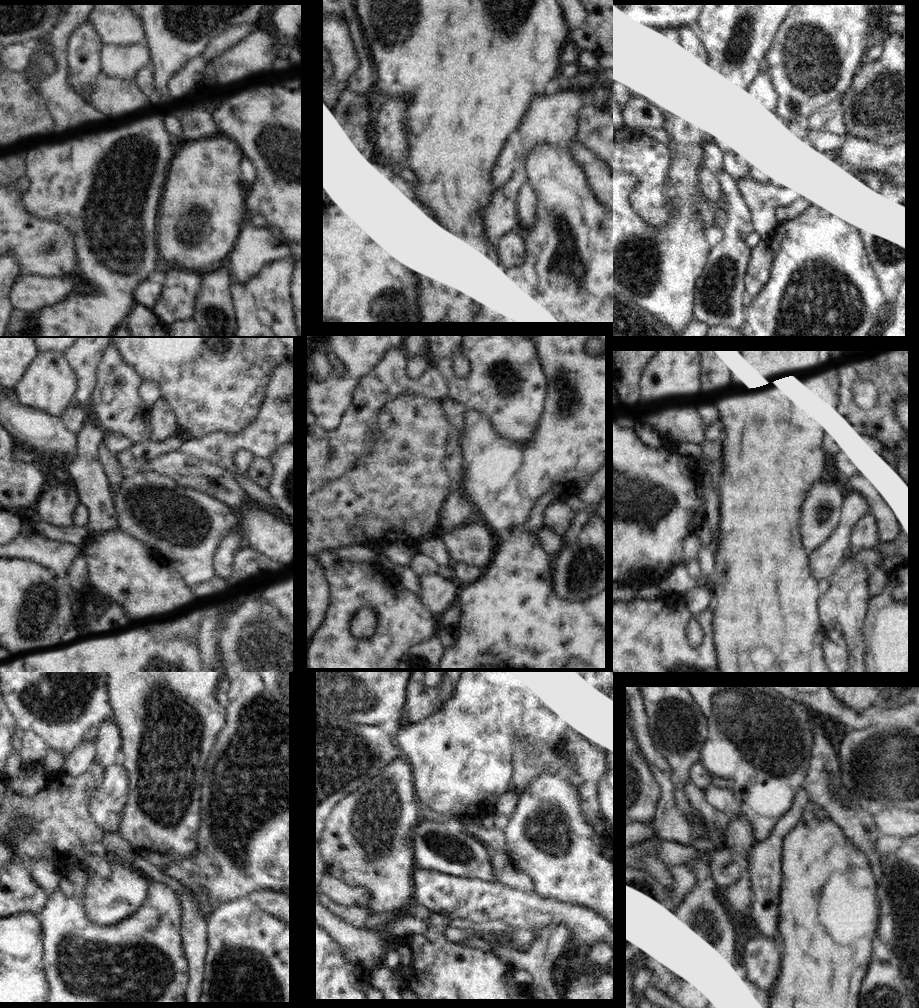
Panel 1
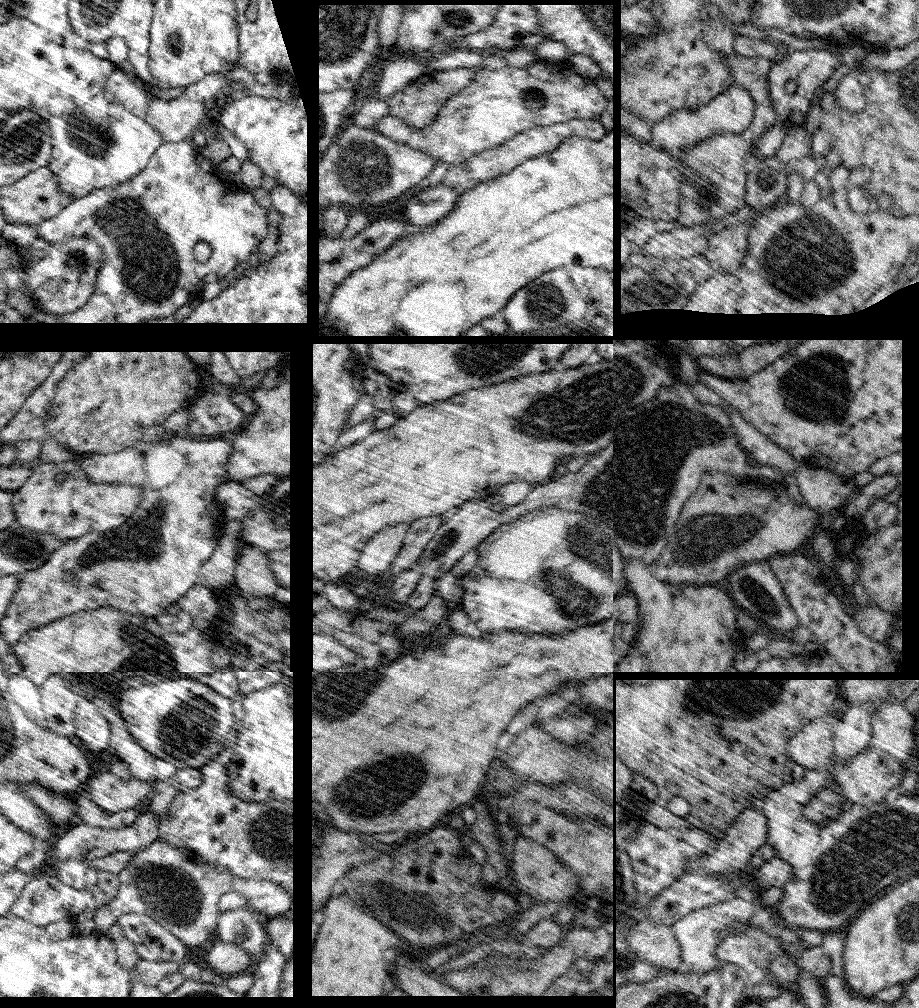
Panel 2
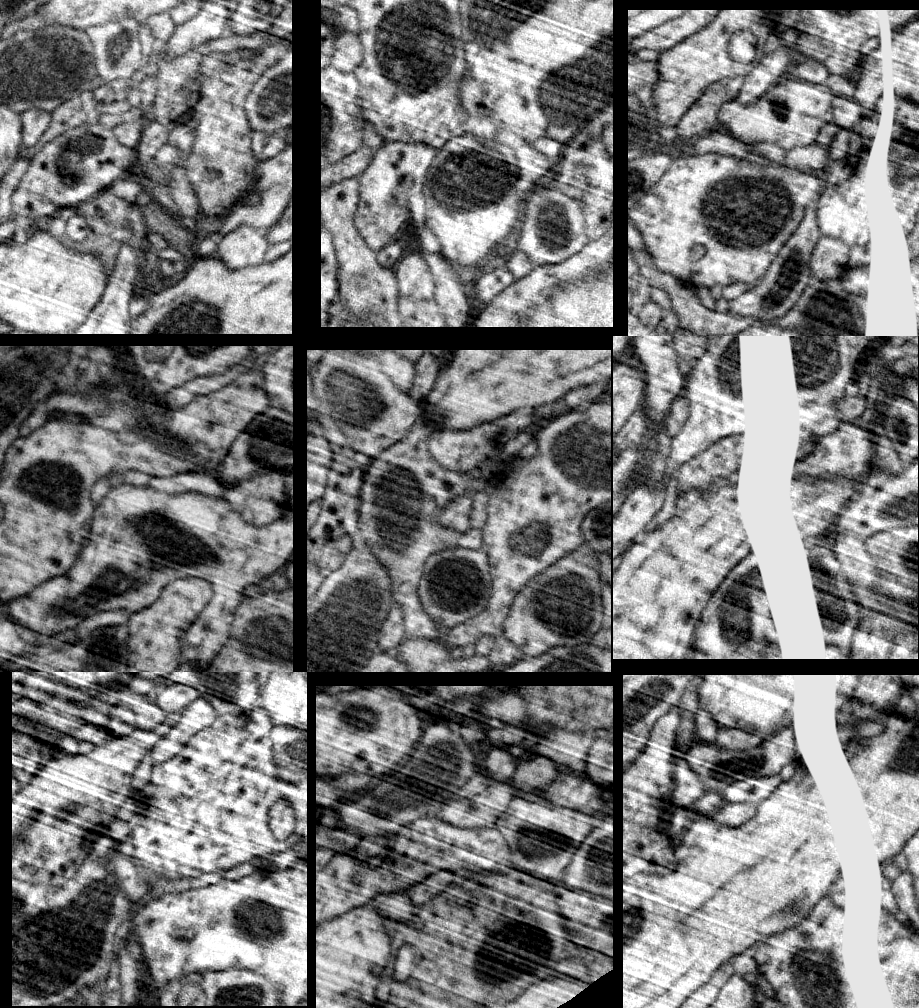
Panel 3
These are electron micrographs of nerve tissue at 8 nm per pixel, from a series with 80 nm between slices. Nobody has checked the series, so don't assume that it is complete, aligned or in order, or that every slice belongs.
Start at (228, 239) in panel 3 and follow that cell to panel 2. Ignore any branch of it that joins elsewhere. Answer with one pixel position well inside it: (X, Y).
(690, 630)

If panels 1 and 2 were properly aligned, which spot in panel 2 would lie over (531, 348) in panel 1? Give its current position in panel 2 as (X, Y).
(73, 534)

